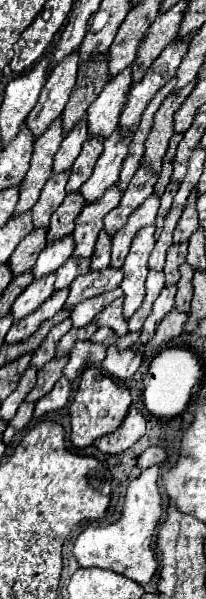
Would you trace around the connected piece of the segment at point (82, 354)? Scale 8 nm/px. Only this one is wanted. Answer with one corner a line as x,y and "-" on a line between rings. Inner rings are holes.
75,341
71,353
69,353
69,363
63,369
63,375
69,377
69,381
75,381
83,369
99,365
105,359
107,347
103,343
93,343
93,341

